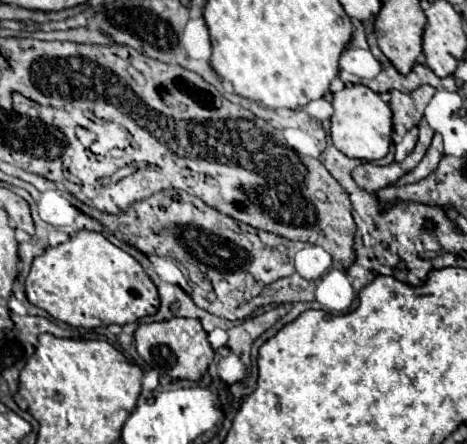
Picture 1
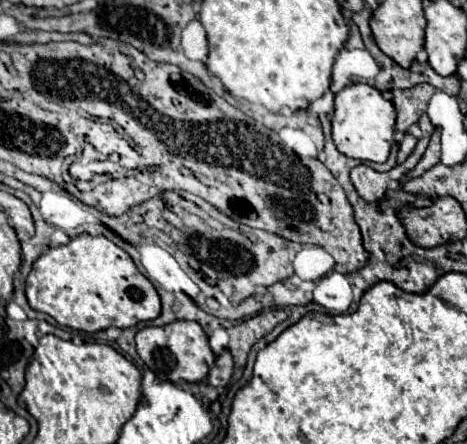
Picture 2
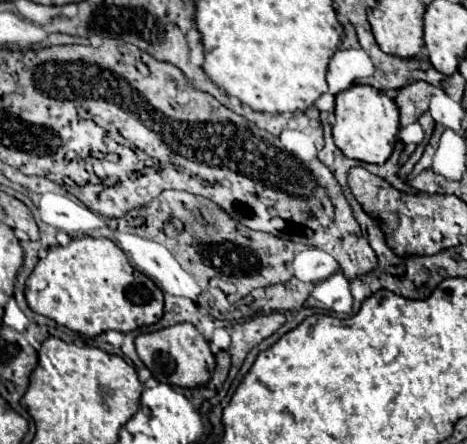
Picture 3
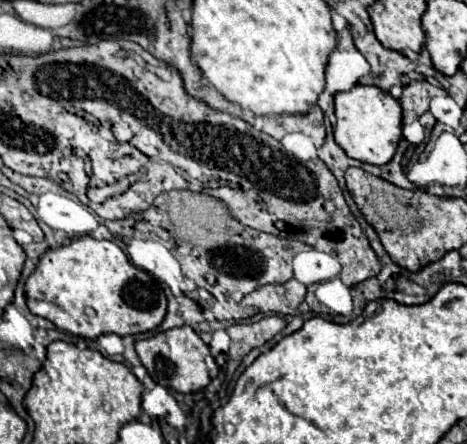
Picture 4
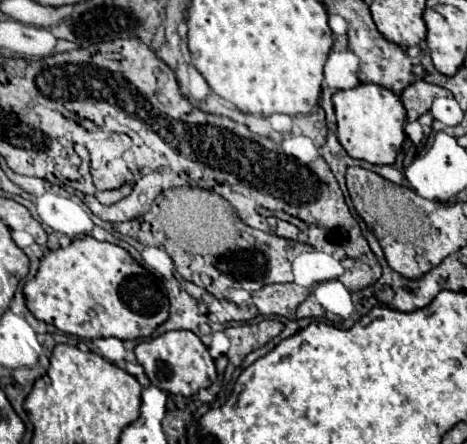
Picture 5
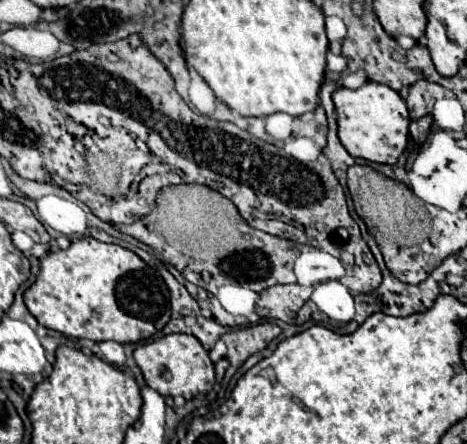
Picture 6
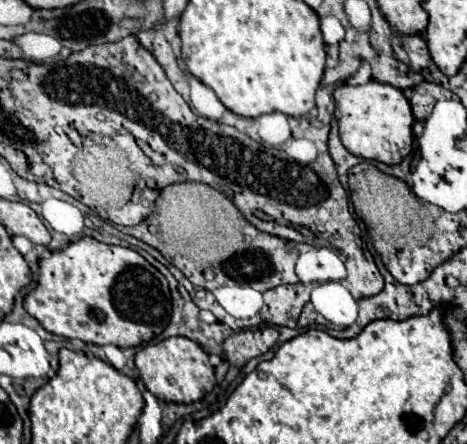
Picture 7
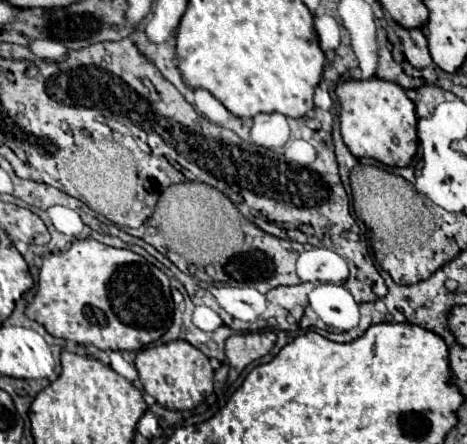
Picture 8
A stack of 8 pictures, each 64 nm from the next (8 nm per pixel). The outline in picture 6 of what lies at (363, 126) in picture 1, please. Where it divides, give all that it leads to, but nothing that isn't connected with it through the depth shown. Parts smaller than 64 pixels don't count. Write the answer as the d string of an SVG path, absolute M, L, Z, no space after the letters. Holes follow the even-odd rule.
M366 82L356 90L336 88L332 100L338 114L338 136L350 156L380 164L398 162L398 156L408 146L410 116L404 98L396 90L378 82Z

